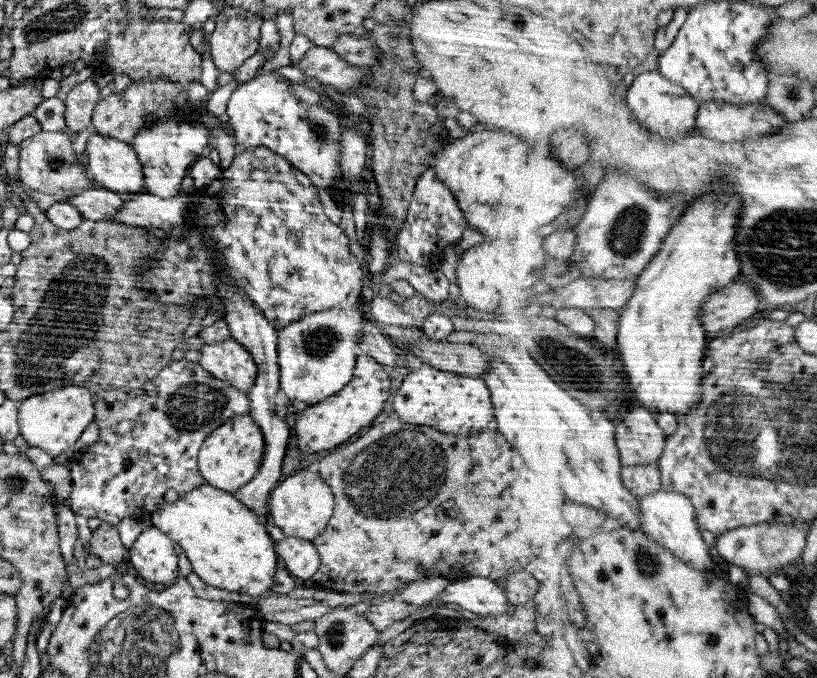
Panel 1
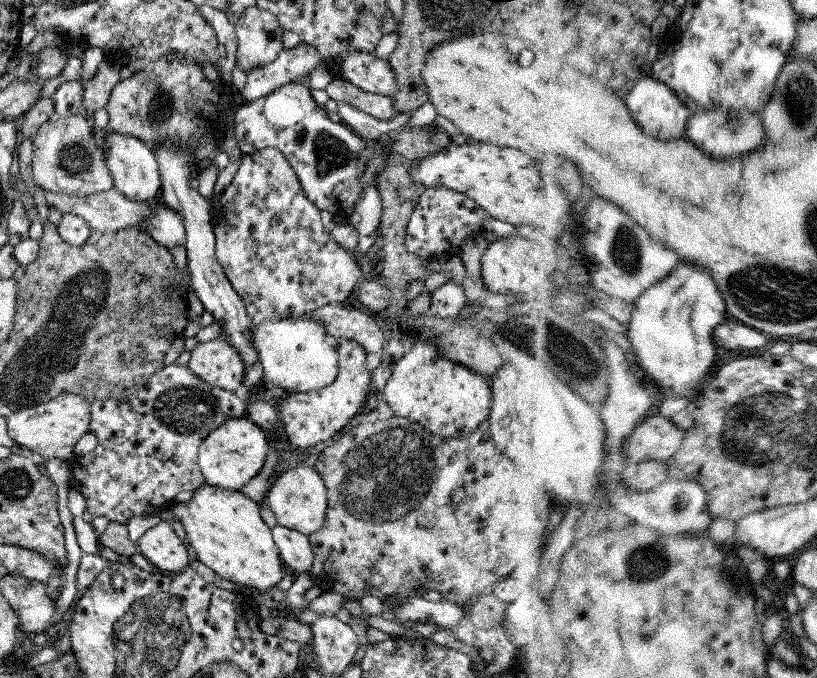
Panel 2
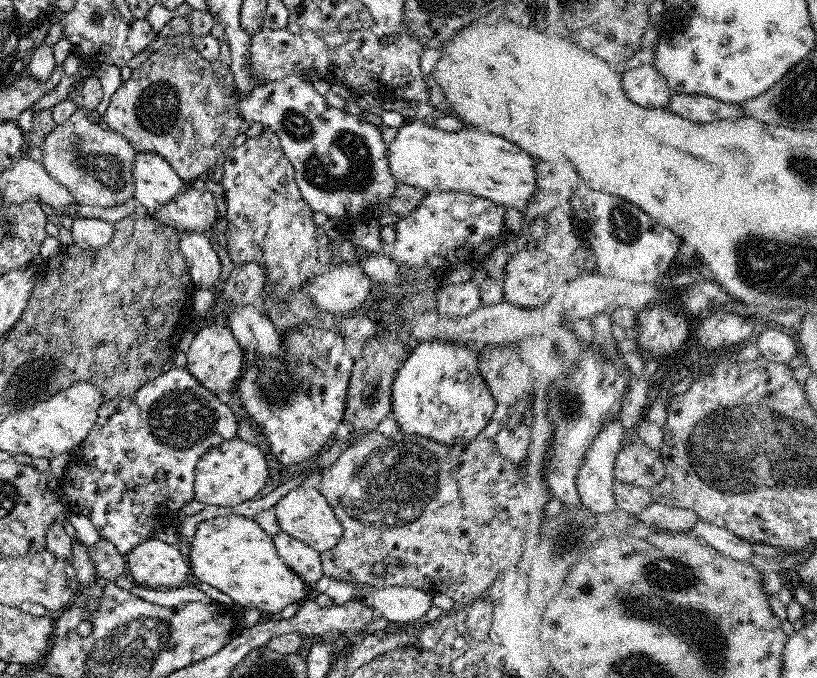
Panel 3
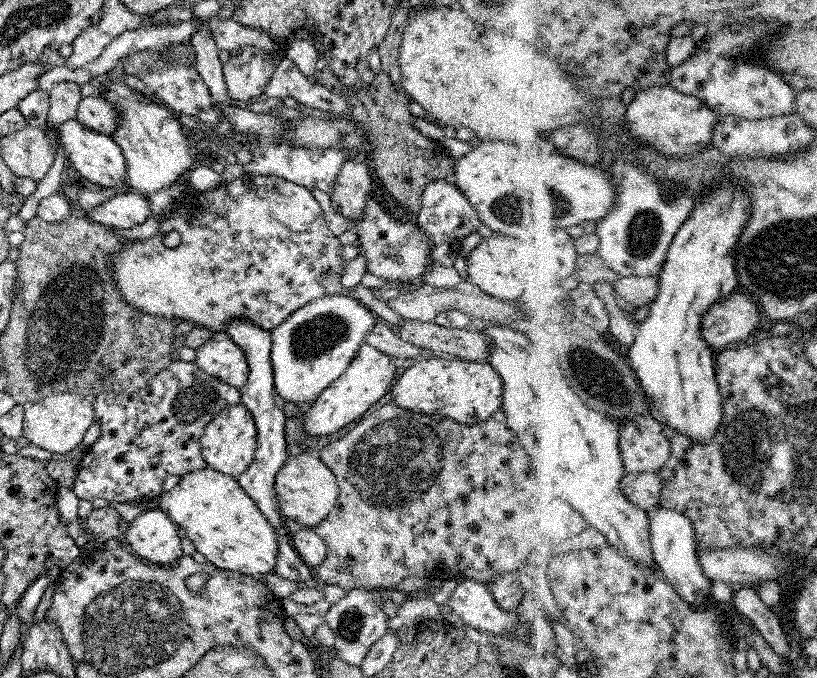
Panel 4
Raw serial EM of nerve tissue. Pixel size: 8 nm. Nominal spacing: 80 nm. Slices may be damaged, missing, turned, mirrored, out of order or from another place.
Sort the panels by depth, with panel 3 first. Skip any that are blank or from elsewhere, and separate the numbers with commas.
3, 2, 1, 4

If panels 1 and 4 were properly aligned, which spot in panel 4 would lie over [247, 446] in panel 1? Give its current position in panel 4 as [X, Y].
[238, 436]

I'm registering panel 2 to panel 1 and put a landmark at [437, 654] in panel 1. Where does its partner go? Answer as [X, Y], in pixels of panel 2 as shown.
[417, 667]

